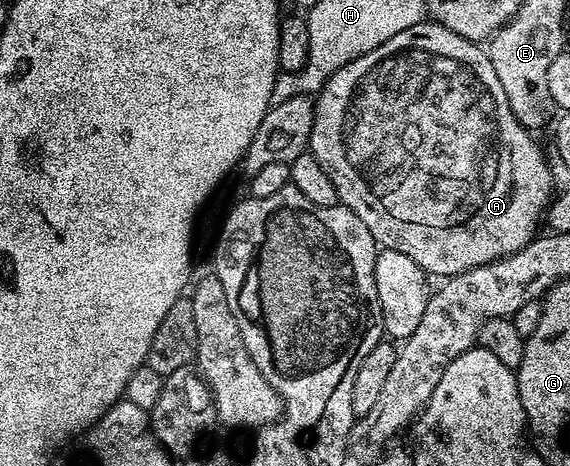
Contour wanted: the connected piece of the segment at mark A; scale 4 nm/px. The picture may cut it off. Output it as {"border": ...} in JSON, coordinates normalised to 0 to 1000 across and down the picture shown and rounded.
{"border":[[[756,45],[733,47],[719,62],[705,62],[705,71],[691,71],[691,79],[684,79],[684,88],[663,97],[663,105],[649,105],[649,114],[628,122],[614,139],[600,139],[600,148],[593,148],[593,157],[581,161],[568,178],[565,193],[553,206],[551,227],[554,240],[547,262],[547,283],[540,296],[540,324],[554,339],[558,354],[565,354],[565,363],[572,363],[579,388],[586,388],[586,406],[593,414],[596,436],[614,446],[628,466],[628,474],[635,474],[635,483],[642,483],[642,491],[649,491],[649,500],[668,532],[682,530],[684,534],[698,534],[698,543],[712,543],[712,552],[721,552],[725,560],[733,560],[733,569],[746,586],[760,586],[758,582],[798,586],[802,582],[823,582],[839,569],[870,564],[877,556],[886,556],[891,547],[909,543],[909,534],[916,534],[925,521],[933,519],[942,502],[940,476],[946,470],[949,476],[951,464],[956,459],[958,446],[972,418],[972,408],[968,410],[968,367],[961,361],[961,350],[954,343],[954,333],[947,326],[946,311],[933,300],[939,296],[930,288],[926,275],[918,273],[909,255],[902,251],[902,242],[895,234],[895,217],[888,217],[888,200],[882,195],[879,178],[874,176],[874,157],[867,157],[867,139],[858,131],[856,112],[844,94],[826,92],[818,79],[804,79],[804,71],[782,62],[772,49]]]}

